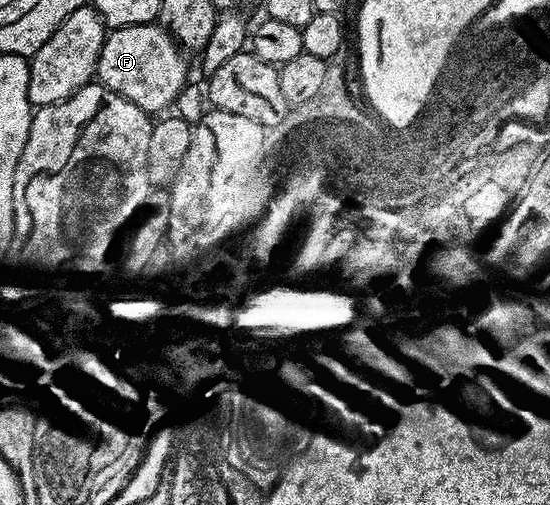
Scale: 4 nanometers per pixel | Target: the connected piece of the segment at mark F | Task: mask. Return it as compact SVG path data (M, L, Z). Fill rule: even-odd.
M156 22L115 27L106 34L103 41L95 79L101 86L111 89L122 95L127 101L131 101L140 111L154 113L153 111L161 111L164 107L172 108L176 104L181 90L187 86L185 74L188 73L189 67L185 64L185 59L181 54L183 51L177 40L169 34L166 28Z

